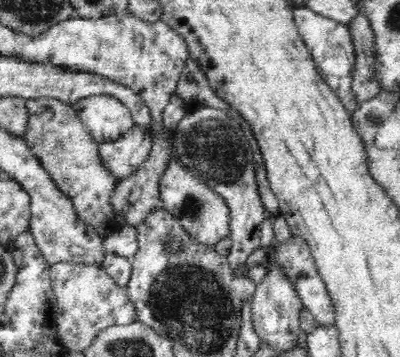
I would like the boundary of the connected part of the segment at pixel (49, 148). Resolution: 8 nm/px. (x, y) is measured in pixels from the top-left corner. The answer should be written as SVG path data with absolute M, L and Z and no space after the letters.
M38 96L25 99L25 142L43 163L45 170L59 184L61 191L75 204L80 221L90 229L96 229L104 238L120 227L114 216L110 195L117 180L105 172L98 160L97 143L89 133L85 122L79 118L74 105L63 99Z

